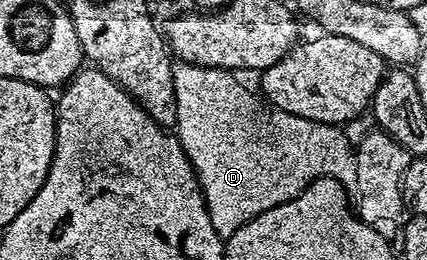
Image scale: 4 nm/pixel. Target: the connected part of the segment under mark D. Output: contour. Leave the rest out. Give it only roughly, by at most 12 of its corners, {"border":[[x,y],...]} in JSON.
{"border":[[174,63],[176,134],[212,229],[312,181],[353,188],[341,126]]}

